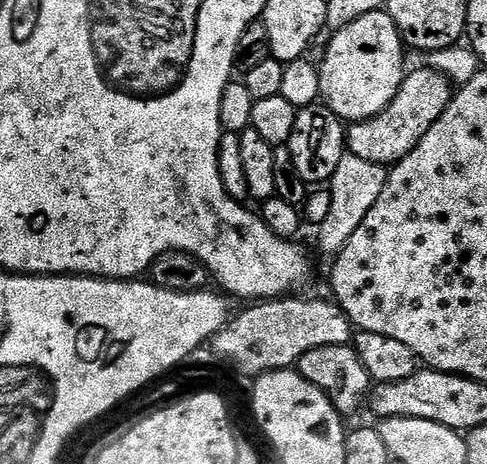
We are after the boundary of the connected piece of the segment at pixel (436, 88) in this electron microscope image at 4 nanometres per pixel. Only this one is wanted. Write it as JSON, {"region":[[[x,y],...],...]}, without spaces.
{"region":[[[421,66],[417,72],[409,71],[398,94],[394,94],[394,102],[390,102],[390,106],[386,106],[382,114],[347,125],[347,151],[362,158],[362,162],[395,166],[410,154],[410,150],[414,150],[414,146],[418,146],[418,142],[422,142],[422,138],[426,138],[426,130],[430,130],[430,126],[434,126],[434,122],[442,118],[446,106],[450,106],[453,95],[453,81],[440,72],[435,72],[427,66]]]}

